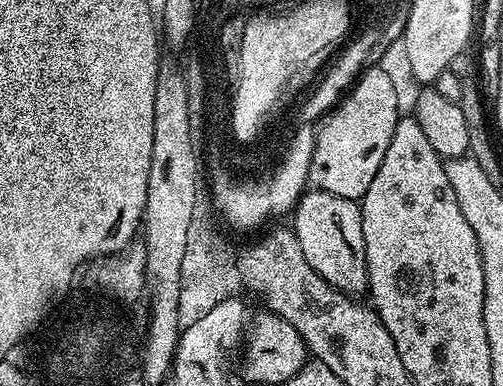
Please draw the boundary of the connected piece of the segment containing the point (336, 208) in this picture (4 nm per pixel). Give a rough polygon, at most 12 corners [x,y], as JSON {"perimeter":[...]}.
{"perimeter":[[309,190],[291,212],[303,258],[346,294],[368,289],[356,200]]}

